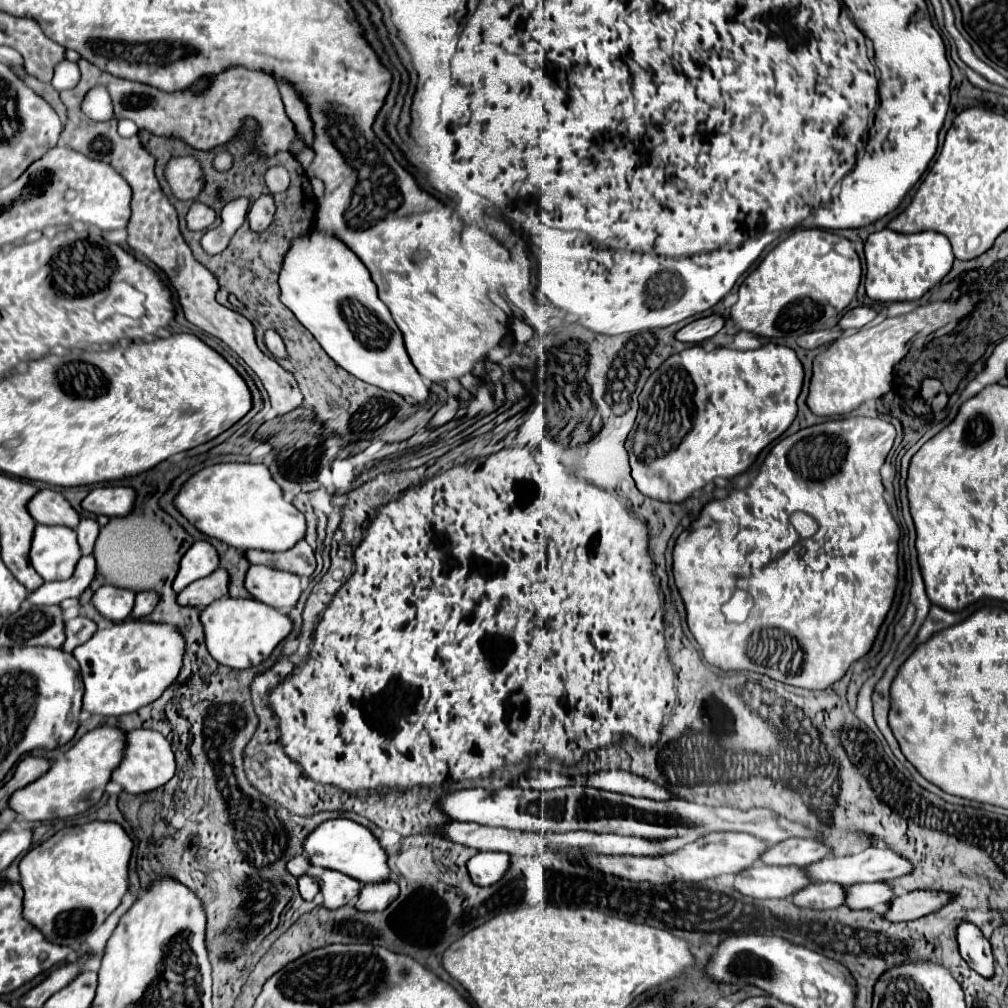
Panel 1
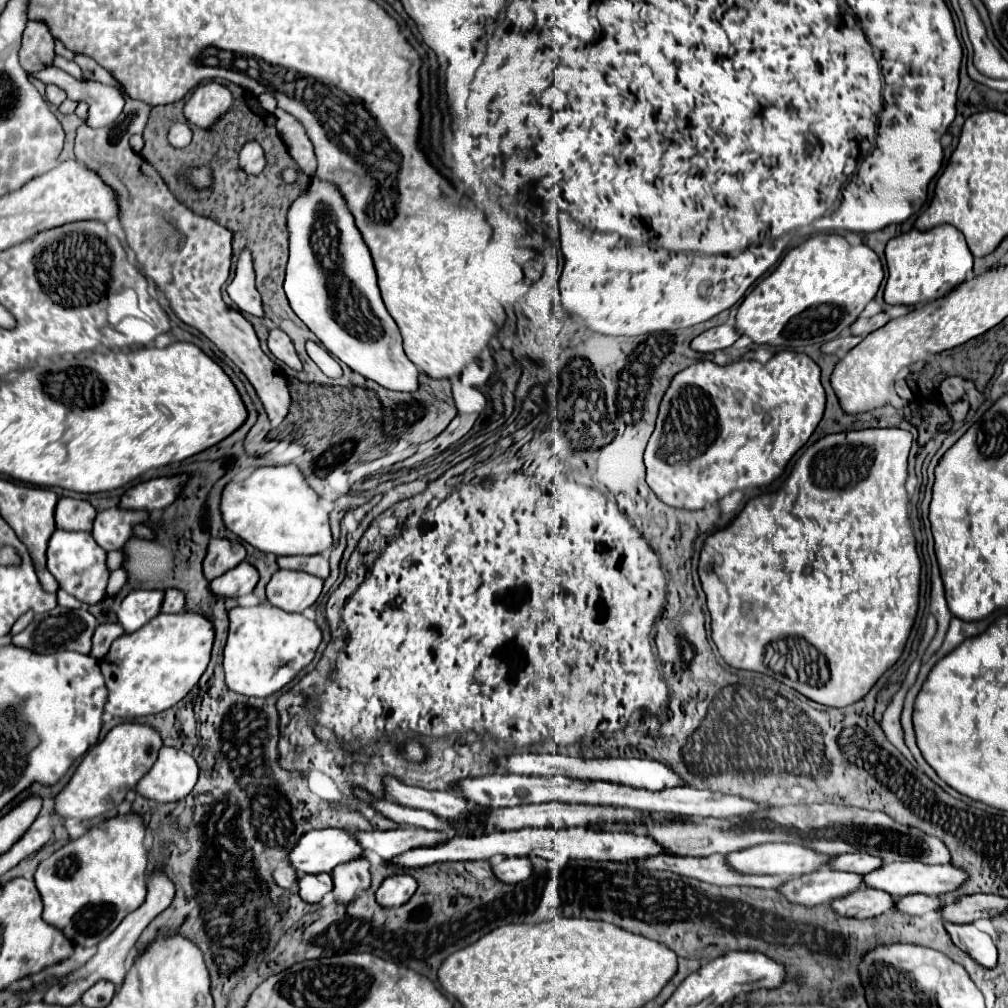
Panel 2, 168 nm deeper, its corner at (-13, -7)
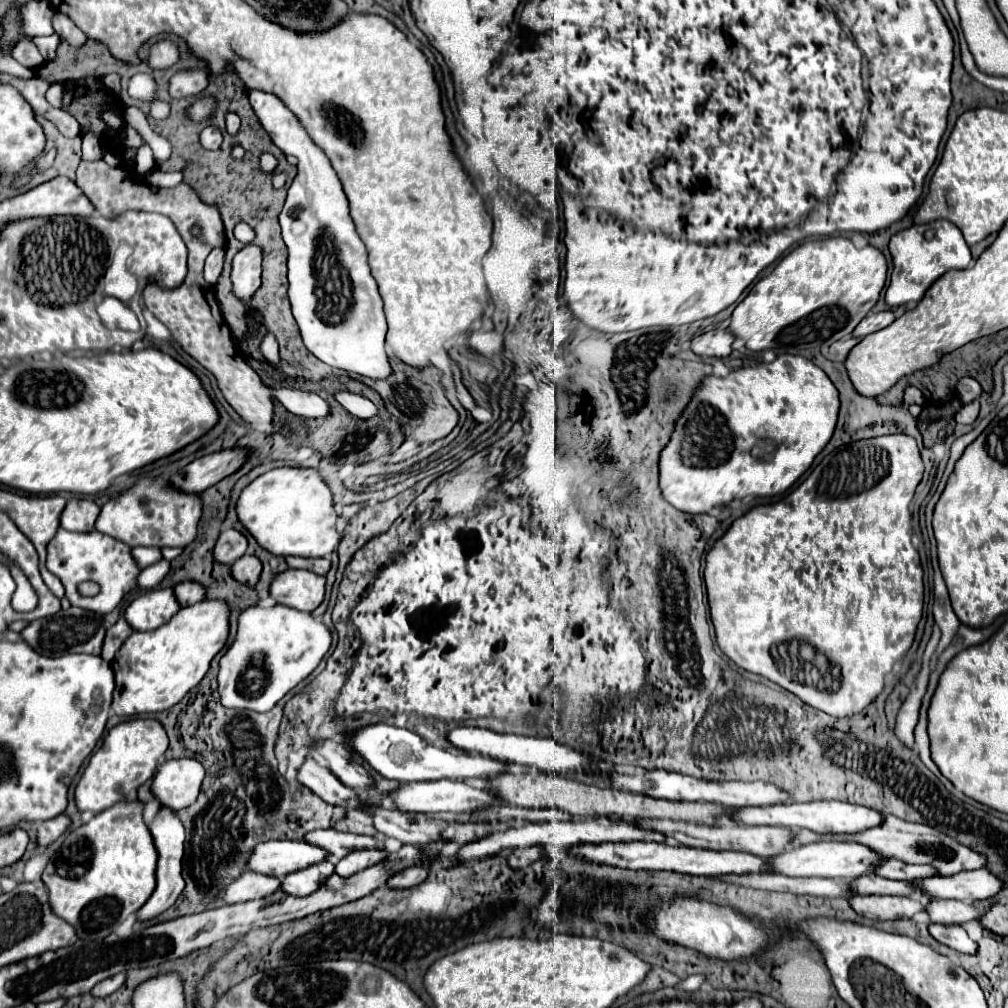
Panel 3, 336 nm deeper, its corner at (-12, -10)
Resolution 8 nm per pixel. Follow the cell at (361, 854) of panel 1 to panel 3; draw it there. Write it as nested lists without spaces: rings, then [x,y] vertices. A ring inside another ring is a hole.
[[[272,840],[254,846],[254,852],[250,852],[246,860],[246,868],[282,880],[290,872],[322,860],[328,860],[328,854],[322,848],[302,840]]]

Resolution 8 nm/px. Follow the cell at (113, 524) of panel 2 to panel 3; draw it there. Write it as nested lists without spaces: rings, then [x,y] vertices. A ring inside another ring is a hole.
[[[166,476],[140,478],[132,488],[112,498],[100,508],[96,530],[108,534],[128,546],[188,546],[196,538],[196,528],[202,516],[202,498],[198,494],[186,494],[170,484]]]

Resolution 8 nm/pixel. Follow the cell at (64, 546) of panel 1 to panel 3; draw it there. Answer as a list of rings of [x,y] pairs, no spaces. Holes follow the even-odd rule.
[[[58,528],[56,536],[50,540],[48,544],[48,560],[46,560],[46,568],[56,574],[64,588],[66,588],[66,598],[70,600],[72,606],[78,608],[86,608],[98,614],[108,614],[112,612],[120,600],[132,590],[136,588],[136,578],[140,574],[140,568],[136,564],[136,560],[130,554],[130,546],[122,544],[118,540],[112,540],[106,534],[100,534],[96,530],[80,534],[80,532],[68,532],[64,528]],[[92,580],[100,586],[100,592],[94,598],[84,598],[76,592],[76,586],[80,582]]]

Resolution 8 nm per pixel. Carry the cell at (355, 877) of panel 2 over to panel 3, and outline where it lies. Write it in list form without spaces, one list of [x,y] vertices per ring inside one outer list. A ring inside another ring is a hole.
[[[370,848],[370,850],[354,850],[348,856],[344,856],[338,864],[336,864],[336,874],[338,876],[352,876],[368,866],[378,864],[380,860],[384,860],[388,856],[388,850],[382,848]]]

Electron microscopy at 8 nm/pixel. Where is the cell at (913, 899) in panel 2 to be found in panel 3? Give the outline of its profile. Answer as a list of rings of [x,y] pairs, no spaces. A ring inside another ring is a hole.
[[[930,900],[926,904],[926,912],[932,922],[942,924],[964,924],[980,920],[980,914],[968,902],[958,900]]]

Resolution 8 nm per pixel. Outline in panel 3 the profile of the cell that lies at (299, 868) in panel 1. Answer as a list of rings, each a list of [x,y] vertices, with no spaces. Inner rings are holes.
[[[244,872],[238,876],[238,880],[230,882],[222,892],[216,896],[222,904],[236,904],[236,902],[248,902],[256,898],[264,898],[270,892],[280,888],[280,880],[272,876],[262,876],[256,872]]]

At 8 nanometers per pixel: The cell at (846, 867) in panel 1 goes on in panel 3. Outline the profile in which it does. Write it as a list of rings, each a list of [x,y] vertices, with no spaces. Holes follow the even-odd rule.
[[[986,868],[954,876],[932,876],[926,880],[914,880],[912,884],[928,898],[952,898],[960,902],[994,898],[1006,886]]]

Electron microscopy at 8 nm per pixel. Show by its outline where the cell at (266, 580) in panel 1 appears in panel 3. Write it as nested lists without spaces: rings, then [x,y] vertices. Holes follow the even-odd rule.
[[[284,570],[270,584],[270,596],[284,606],[314,612],[324,600],[326,578],[310,570]]]

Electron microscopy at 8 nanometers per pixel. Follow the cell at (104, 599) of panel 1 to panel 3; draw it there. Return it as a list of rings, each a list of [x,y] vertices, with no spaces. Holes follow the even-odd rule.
[[[158,588],[138,596],[128,608],[124,618],[134,630],[156,630],[166,624],[176,612],[180,604],[174,596],[172,588]]]

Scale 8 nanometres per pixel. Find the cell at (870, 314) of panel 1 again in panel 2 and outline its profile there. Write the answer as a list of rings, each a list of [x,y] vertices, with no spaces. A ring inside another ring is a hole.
[[[877,313],[873,317],[859,317],[853,325],[851,325],[851,335],[869,335],[873,331],[877,331],[879,327],[887,325],[891,321],[891,317],[887,313]]]

